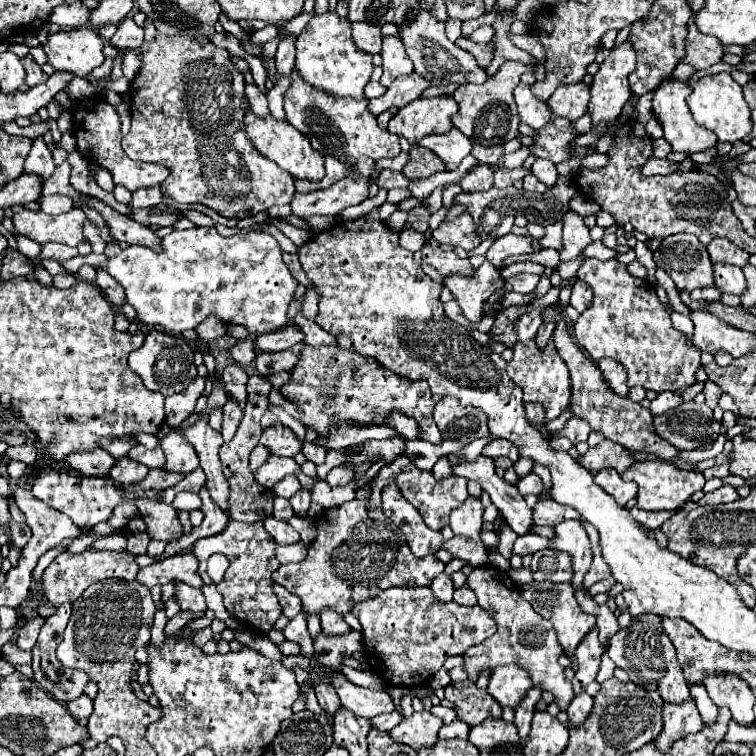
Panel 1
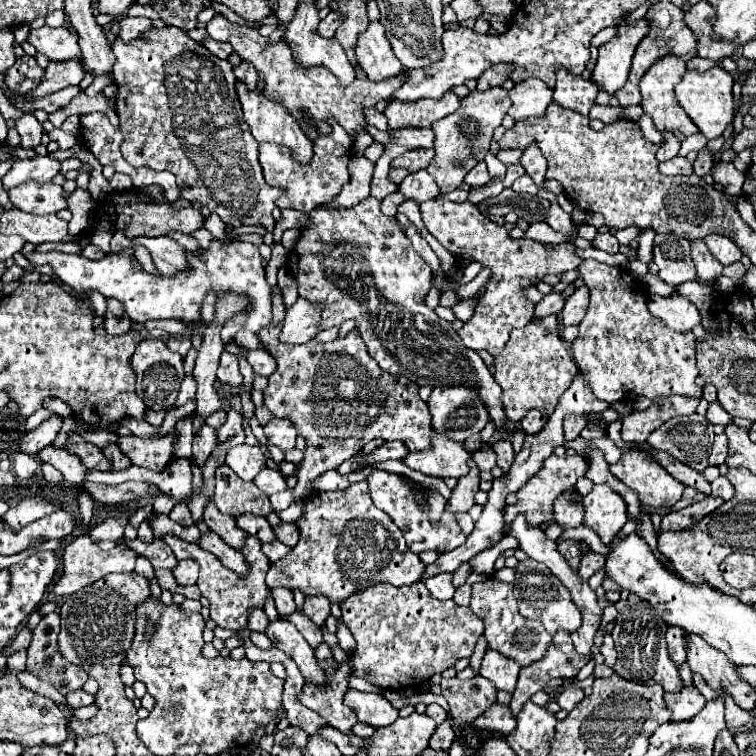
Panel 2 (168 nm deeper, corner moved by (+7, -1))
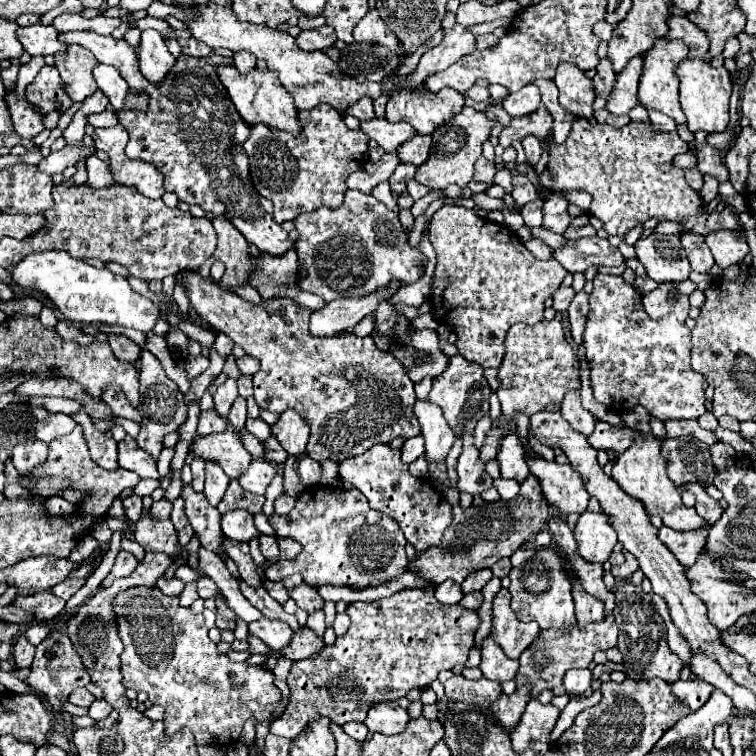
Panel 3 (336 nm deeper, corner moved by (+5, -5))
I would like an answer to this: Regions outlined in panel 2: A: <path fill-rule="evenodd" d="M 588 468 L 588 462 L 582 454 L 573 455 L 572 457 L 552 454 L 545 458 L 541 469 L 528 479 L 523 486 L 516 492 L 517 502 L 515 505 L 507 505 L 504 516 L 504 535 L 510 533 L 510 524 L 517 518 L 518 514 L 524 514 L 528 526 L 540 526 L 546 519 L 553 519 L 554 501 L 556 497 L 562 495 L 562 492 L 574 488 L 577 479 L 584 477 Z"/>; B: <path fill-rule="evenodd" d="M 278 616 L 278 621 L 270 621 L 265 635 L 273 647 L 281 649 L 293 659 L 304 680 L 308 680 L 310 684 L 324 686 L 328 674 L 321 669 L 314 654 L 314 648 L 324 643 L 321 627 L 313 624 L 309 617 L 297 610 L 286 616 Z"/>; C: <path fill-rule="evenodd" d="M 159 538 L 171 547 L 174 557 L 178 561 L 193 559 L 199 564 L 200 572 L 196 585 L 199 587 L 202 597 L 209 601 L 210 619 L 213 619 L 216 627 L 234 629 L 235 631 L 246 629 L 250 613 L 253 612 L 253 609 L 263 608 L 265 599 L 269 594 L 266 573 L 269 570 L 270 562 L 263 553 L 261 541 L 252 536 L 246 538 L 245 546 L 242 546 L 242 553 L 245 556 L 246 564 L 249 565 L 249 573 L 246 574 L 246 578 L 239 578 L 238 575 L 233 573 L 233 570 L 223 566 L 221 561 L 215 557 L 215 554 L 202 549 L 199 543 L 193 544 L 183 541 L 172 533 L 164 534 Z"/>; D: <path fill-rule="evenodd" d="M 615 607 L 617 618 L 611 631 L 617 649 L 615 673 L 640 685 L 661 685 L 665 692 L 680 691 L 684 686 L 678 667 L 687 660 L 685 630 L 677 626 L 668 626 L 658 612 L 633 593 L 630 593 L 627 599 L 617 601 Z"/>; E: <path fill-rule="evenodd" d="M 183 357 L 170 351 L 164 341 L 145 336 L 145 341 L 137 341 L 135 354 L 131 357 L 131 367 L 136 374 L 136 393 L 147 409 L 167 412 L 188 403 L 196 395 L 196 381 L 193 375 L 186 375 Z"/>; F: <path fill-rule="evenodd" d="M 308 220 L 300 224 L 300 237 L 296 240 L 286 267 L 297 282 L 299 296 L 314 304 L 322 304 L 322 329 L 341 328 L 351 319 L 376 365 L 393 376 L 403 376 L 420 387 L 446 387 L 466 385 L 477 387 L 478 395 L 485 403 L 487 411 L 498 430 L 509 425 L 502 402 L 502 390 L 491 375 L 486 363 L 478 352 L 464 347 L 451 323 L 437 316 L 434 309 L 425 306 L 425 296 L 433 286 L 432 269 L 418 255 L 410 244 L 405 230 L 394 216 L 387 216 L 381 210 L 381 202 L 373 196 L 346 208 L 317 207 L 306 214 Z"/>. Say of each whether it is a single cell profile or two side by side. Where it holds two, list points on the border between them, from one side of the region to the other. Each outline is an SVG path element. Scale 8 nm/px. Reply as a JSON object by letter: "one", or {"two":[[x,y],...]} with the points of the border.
{"A":"one","B":{"two":[[279,619],[285,618],[288,620],[313,648]]},"C":"one","D":{"two":[[668,626],[664,635],[668,656],[678,666]]},"E":{"two":[[186,375],[180,383],[174,407]]},"F":"one"}

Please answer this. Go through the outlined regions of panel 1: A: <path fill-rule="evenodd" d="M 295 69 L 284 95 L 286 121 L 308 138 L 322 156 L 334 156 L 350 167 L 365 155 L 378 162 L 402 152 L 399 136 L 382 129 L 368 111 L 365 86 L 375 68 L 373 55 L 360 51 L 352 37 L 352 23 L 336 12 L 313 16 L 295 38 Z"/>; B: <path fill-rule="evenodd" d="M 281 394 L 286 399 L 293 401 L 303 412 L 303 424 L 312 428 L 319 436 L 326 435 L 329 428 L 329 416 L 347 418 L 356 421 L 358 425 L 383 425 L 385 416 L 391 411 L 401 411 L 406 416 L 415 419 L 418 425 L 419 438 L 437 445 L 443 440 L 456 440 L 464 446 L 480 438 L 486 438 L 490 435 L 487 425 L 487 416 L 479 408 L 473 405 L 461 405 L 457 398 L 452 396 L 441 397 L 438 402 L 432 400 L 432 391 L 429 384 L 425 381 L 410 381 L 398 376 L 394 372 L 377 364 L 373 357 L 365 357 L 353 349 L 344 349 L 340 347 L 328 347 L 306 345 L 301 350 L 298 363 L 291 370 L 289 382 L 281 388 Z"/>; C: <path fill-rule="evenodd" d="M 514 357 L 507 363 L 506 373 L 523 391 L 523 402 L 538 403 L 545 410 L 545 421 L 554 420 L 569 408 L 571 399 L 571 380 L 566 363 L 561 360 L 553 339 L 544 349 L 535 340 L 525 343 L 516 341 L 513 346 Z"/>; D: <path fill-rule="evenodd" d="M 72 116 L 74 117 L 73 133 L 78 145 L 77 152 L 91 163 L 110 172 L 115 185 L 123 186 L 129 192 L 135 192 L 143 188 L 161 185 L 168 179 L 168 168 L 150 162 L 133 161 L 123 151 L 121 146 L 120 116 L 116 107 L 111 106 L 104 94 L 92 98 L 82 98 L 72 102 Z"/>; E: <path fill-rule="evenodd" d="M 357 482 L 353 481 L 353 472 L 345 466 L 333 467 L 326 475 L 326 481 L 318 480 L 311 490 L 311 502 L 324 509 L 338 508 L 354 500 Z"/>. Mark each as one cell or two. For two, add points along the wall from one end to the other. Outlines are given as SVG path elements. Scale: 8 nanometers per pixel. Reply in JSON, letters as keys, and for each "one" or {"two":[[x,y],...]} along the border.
{"A":{"two":[[296,69],[296,72],[315,89],[340,97],[364,99]]},"B":{"two":[[435,402],[432,411],[433,421],[443,439]]},"C":"one","D":"one","E":{"two":[[325,481],[332,487],[346,484],[350,480],[352,481]]}}

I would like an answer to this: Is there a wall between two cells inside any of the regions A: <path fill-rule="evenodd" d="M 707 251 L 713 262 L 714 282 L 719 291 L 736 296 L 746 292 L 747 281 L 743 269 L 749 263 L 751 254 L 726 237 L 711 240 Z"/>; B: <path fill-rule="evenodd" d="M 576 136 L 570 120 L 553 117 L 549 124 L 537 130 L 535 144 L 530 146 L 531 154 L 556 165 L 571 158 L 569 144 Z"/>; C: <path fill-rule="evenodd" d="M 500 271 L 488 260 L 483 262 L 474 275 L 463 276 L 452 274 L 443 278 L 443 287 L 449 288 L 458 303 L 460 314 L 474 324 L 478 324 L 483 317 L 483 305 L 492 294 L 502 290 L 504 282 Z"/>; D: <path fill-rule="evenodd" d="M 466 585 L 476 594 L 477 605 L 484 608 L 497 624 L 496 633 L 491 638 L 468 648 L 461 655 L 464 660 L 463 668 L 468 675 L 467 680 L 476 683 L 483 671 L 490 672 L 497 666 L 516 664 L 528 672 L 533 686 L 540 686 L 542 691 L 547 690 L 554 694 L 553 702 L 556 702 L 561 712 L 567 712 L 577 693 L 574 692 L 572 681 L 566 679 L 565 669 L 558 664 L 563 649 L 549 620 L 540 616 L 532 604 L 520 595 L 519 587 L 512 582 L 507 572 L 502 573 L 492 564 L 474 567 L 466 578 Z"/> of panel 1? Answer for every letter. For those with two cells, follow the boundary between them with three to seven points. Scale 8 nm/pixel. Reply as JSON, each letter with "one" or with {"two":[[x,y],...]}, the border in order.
{"A":{"two":[[713,263],[727,263],[742,269]]},"B":"one","C":"one","D":"one"}

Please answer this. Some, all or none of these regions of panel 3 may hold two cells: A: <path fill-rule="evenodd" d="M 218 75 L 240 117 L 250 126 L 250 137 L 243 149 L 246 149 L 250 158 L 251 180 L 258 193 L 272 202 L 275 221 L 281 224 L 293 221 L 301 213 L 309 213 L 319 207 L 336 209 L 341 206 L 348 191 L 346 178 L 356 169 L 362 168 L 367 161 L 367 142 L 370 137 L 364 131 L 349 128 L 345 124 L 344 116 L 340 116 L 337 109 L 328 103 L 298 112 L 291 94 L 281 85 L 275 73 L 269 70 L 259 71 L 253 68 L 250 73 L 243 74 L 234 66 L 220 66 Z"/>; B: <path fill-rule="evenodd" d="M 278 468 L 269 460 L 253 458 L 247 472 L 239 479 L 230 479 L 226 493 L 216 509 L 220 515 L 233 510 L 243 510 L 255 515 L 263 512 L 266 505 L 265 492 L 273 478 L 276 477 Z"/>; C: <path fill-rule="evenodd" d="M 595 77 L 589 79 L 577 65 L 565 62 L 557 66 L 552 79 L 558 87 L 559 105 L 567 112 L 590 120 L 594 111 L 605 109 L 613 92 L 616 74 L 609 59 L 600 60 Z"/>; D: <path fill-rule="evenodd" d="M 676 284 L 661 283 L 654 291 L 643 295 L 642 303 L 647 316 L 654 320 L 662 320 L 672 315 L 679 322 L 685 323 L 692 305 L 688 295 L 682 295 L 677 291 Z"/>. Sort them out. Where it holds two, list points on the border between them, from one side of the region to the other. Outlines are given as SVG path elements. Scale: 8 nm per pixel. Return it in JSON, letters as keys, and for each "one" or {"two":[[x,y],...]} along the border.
{"A":{"two":[[298,112],[302,132],[297,135],[261,123],[250,126]]},"B":{"two":[[238,480],[245,490],[264,496]]},"C":{"two":[[592,80],[595,94],[593,101],[594,110]]},"D":"one"}

